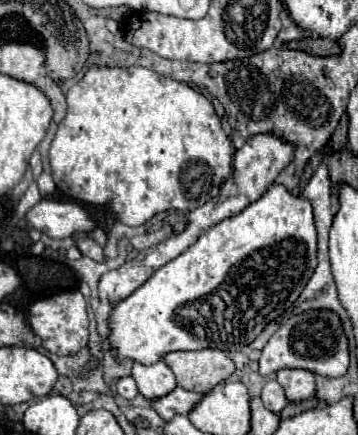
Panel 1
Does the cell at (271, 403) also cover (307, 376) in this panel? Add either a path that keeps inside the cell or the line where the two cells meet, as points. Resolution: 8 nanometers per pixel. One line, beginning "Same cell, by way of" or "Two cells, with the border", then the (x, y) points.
Two cells, with the border (274, 377), (278, 381), (278, 384), (280, 384), (280, 386), (282, 386), (282, 388), (285, 390), (286, 398), (289, 400), (289, 402)

